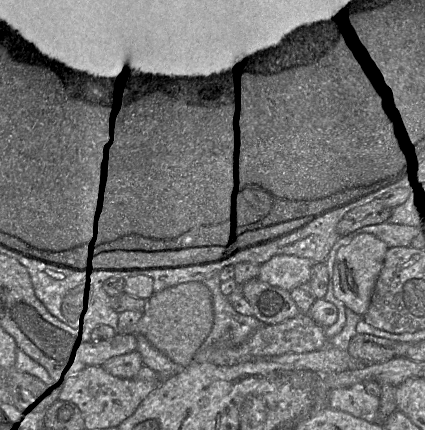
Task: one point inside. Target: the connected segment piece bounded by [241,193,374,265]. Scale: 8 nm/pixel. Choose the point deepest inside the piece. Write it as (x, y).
(314, 240)

